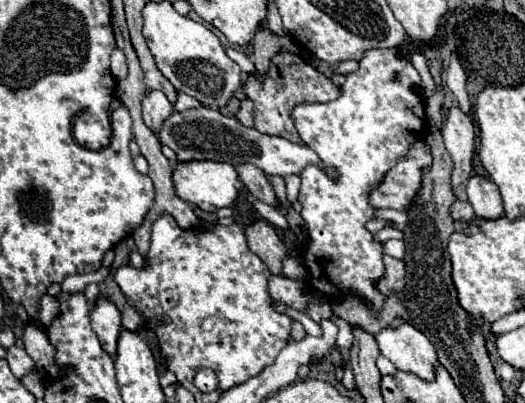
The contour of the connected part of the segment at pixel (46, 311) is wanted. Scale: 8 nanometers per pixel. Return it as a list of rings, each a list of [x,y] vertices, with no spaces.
[[[43,295],[41,297],[41,327],[49,327],[51,325],[51,319],[57,315],[57,309],[59,309],[59,303],[55,297],[51,295]]]

